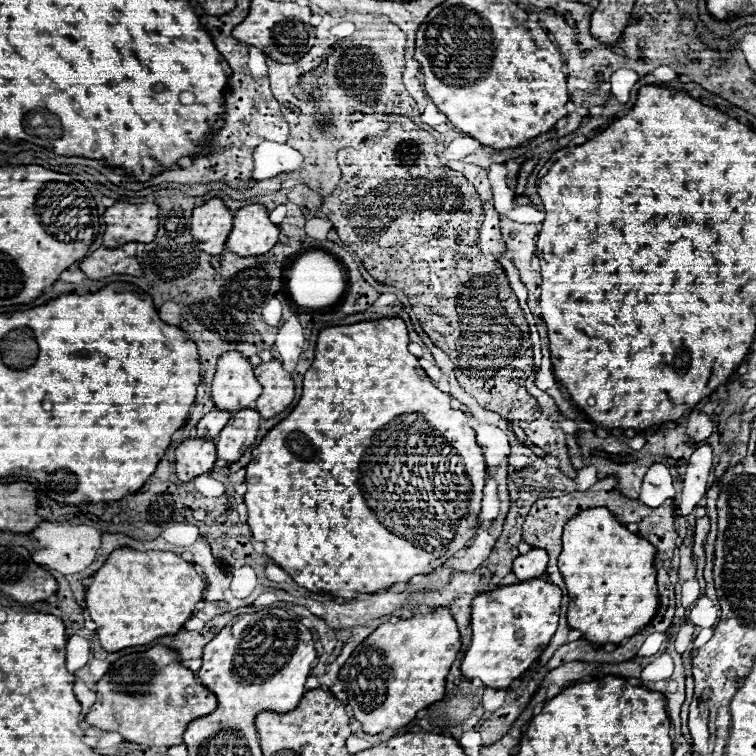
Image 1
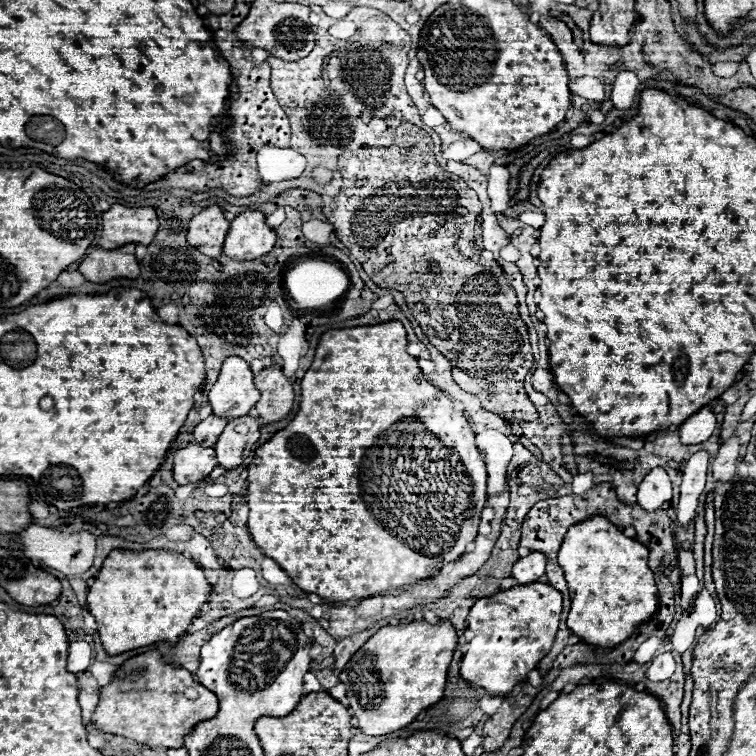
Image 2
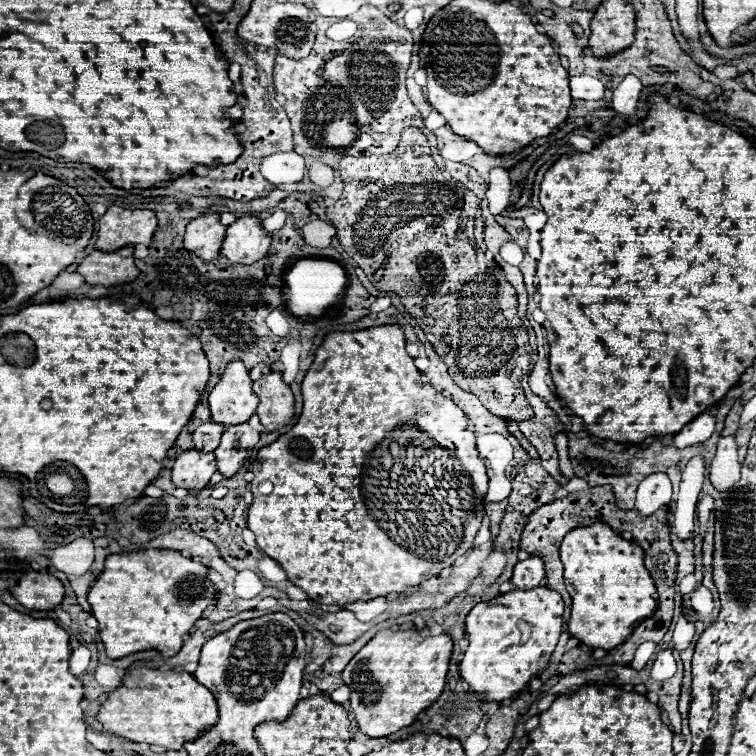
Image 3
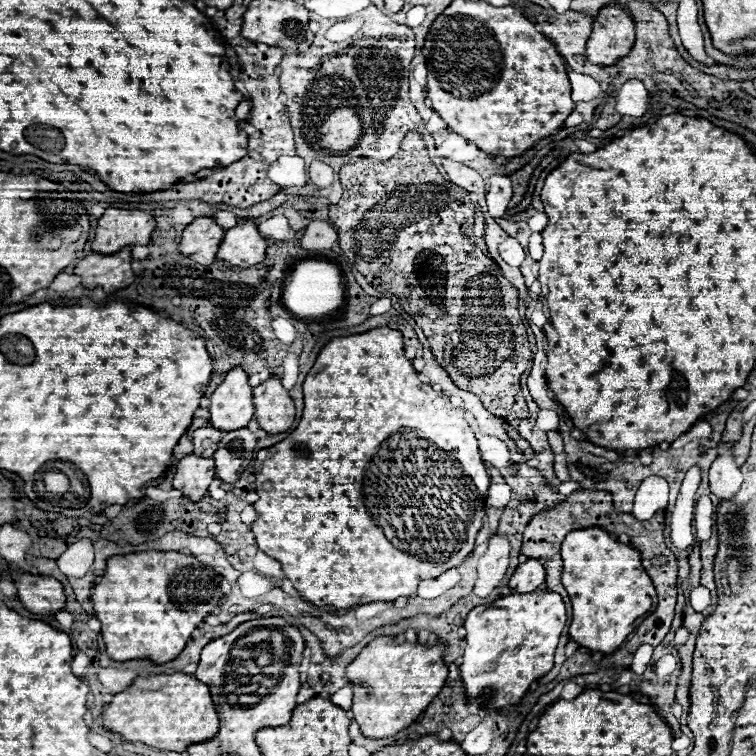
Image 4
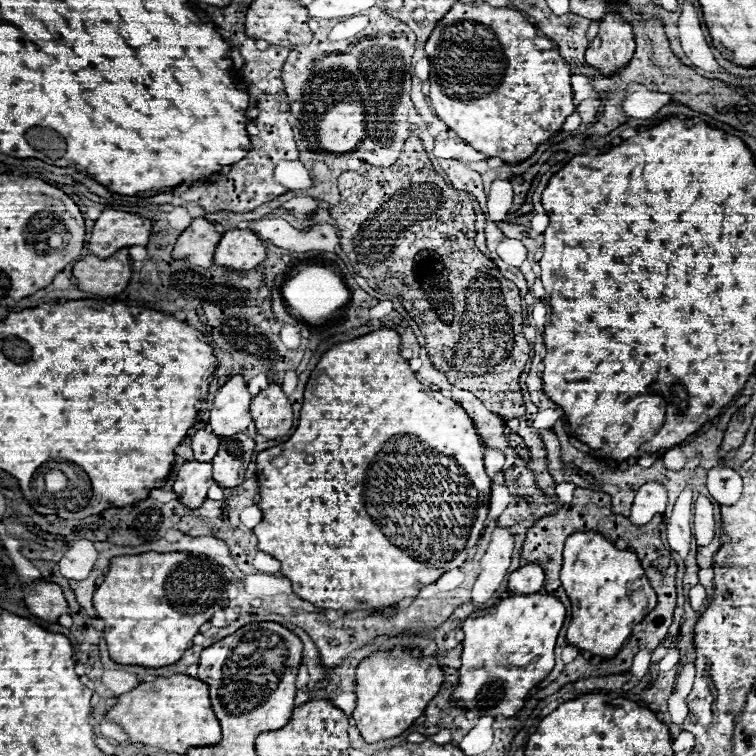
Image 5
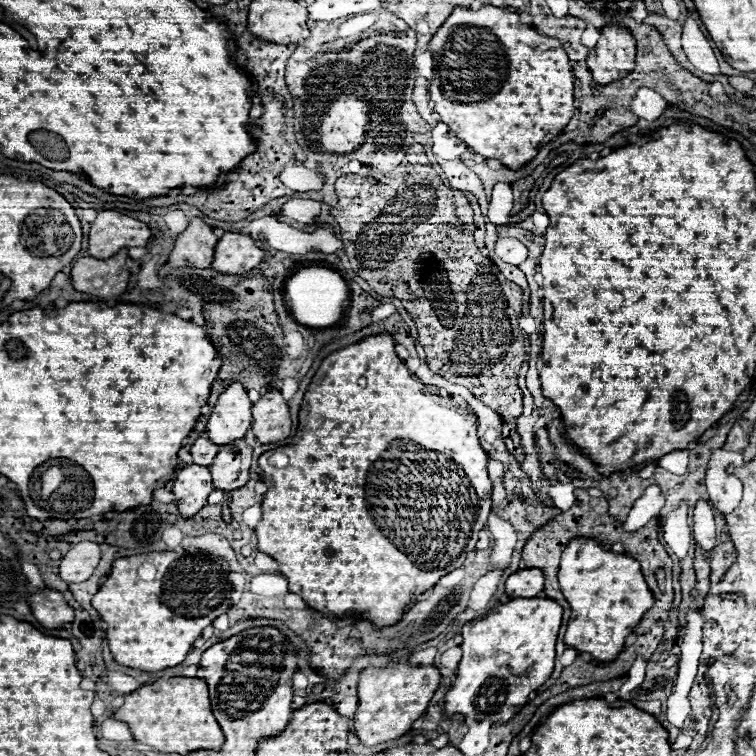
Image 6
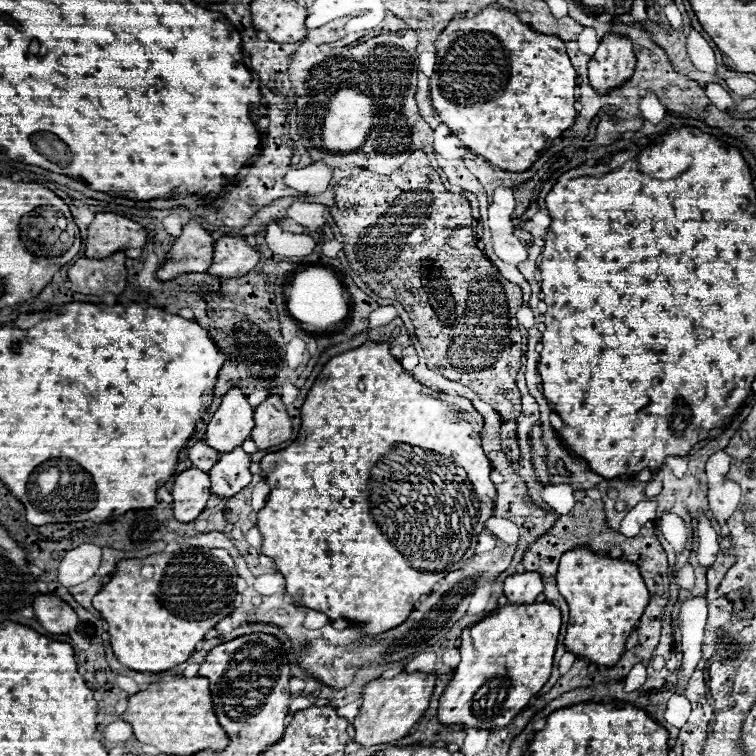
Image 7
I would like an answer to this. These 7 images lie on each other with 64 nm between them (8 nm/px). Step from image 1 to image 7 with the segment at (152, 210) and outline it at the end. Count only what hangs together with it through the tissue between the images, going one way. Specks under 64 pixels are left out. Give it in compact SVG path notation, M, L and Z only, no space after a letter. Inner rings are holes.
M100 212L88 226L86 236L86 258L106 258L116 250L142 248L146 244L146 230L122 216Z

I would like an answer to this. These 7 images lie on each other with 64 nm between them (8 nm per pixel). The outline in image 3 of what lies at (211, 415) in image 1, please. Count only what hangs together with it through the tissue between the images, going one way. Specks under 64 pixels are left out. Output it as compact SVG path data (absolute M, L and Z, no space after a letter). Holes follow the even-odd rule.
M204 422L200 424L194 434L192 434L192 440L194 440L194 448L200 450L200 452L212 452L218 442L220 442L220 434L224 434L226 426L220 426L216 422Z

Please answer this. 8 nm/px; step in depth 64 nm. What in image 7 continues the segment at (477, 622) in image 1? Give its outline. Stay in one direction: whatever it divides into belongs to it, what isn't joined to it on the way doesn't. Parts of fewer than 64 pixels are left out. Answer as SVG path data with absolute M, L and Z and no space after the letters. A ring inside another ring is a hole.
M534 602L526 606L508 604L492 612L478 624L472 624L462 630L462 644L460 654L462 662L456 666L450 684L446 686L444 694L440 696L438 720L444 726L464 726L464 728L478 728L478 730L500 730L512 722L516 714L520 714L530 698L534 698L542 686L548 682L552 672L552 658L556 650L560 630L560 610L548 602Z

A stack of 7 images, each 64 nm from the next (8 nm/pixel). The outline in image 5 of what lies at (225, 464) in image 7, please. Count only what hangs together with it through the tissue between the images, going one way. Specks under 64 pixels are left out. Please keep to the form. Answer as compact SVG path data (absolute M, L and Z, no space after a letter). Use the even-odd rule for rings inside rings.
M236 434L220 440L220 450L214 456L214 480L222 488L236 488L244 482L246 468L254 454L254 440L248 434Z

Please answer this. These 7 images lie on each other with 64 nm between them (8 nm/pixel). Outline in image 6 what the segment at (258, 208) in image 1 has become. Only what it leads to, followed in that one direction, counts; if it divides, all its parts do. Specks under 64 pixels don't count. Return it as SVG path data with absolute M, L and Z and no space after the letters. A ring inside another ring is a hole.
M226 232L214 252L212 268L220 274L244 274L262 262L264 252L248 234Z

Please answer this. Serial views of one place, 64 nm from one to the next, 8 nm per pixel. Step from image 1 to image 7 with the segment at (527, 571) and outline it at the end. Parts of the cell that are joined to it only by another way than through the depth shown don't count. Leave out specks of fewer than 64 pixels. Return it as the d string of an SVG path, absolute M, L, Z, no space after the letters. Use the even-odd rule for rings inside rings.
M536 572L514 574L504 580L504 596L508 604L532 604L542 594L542 578Z

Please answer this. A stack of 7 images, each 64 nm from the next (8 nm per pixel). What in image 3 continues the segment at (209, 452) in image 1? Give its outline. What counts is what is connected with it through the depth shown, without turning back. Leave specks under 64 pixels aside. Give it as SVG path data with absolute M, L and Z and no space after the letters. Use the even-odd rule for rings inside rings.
M186 450L174 462L172 482L176 484L176 488L186 488L192 494L198 494L200 490L208 488L208 482L214 472L216 460L212 452L204 454L198 450Z

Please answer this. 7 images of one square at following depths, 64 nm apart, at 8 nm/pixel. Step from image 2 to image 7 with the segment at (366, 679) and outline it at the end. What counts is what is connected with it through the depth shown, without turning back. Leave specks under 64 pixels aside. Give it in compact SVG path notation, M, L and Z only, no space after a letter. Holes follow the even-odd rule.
M398 674L390 680L376 678L374 682L364 686L362 706L358 716L354 718L354 742L368 748L374 744L386 744L394 740L402 740L408 736L410 728L422 718L422 714L428 710L428 702L434 690L436 676L434 674Z

